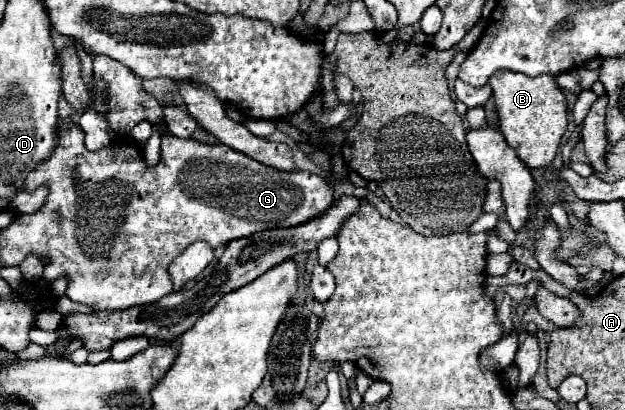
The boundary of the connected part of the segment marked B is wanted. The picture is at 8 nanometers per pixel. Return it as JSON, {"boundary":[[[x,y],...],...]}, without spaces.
{"boundary":[[[500,70],[488,82],[496,100],[496,112],[500,130],[506,142],[518,152],[528,168],[546,168],[552,164],[560,138],[568,126],[568,106],[564,92],[554,84],[554,76],[544,74],[538,78],[526,78],[524,74]]]}

